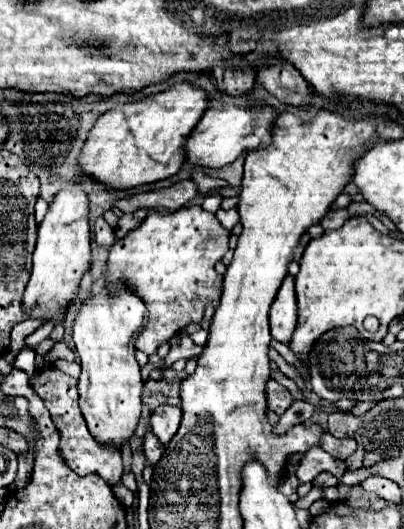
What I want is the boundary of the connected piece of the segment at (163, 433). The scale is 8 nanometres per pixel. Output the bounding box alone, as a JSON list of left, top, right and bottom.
[150,404,182,444]

